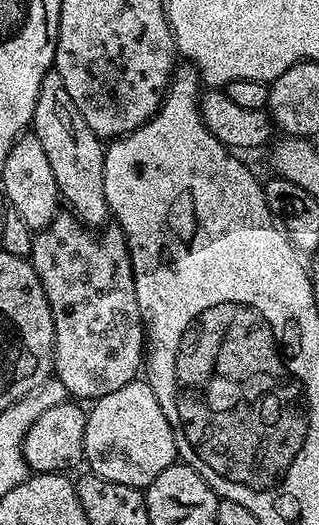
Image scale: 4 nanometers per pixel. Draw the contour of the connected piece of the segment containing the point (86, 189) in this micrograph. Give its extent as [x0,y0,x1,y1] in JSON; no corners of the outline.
[31,69,111,228]

